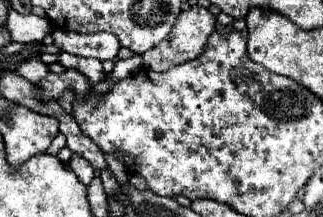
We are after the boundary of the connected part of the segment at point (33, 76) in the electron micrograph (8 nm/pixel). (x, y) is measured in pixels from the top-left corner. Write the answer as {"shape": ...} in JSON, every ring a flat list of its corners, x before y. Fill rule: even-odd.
{"shape":[[32,56,32,58,28,58,28,60,24,60,24,62,20,62,18,66,16,66,16,72,22,76,22,78,26,78,28,82,32,82,32,84,36,84,38,80,42,80,42,76,46,76,46,72,48,72,48,66,36,56]]}

